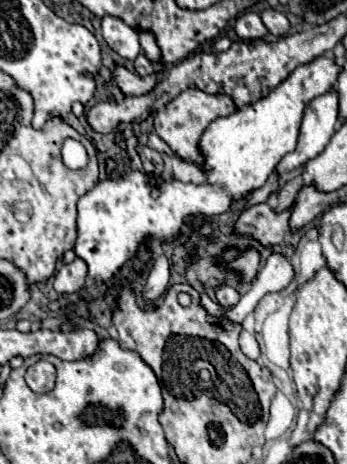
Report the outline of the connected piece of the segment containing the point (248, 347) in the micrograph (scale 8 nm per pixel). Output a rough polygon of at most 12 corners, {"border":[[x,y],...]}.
{"border":[[240,333],[240,349],[250,359],[260,357],[256,337]]}

